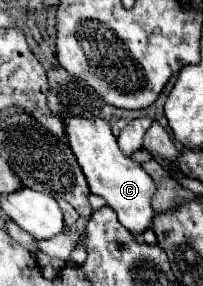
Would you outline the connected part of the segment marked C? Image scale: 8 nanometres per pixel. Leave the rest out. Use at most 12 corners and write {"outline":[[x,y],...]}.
{"outline":[[64,117],[90,191],[140,235],[154,181],[108,121]]}

